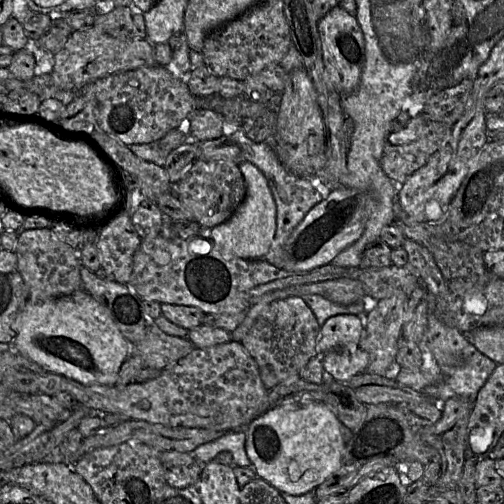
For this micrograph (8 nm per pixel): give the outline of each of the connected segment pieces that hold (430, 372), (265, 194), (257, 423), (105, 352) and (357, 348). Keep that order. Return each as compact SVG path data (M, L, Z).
M424 350L420 366L399 369L395 380L402 386L422 391L424 388L440 382L442 372L432 353L429 350Z
M243 160L239 164L246 184L244 200L225 222L209 230L209 238L226 252L243 259L263 259L270 249L276 231L276 204L265 175L253 163Z
M317 400L286 402L269 409L246 426L245 434L246 453L258 477L290 495L314 491L337 472L346 446L340 420Z
M85 289L71 295L46 300L29 300L15 319L12 347L37 363L43 370L76 380L84 385L116 385L119 370L132 353L131 343L124 337L107 309Z
M337 315L320 326L316 343L316 357L321 361L324 371L338 382L347 382L355 375L367 370L369 355L361 347L363 325L357 315Z

